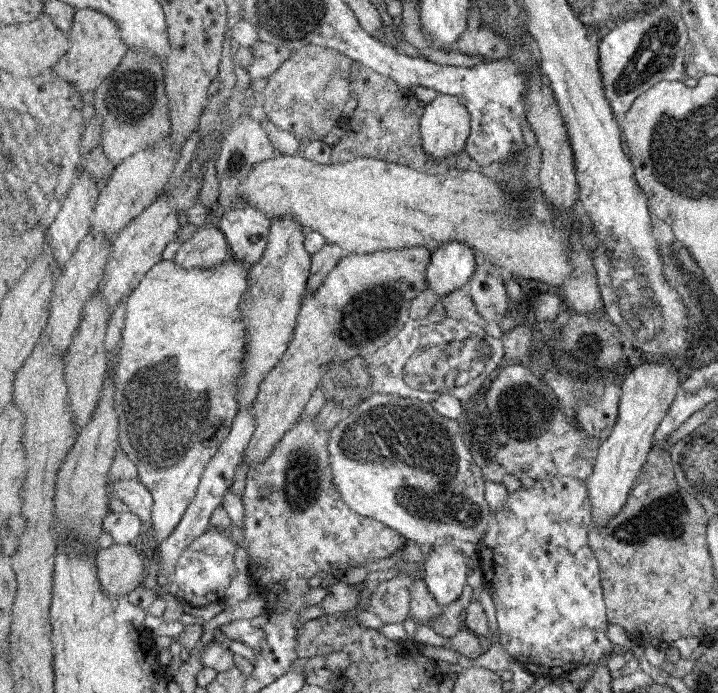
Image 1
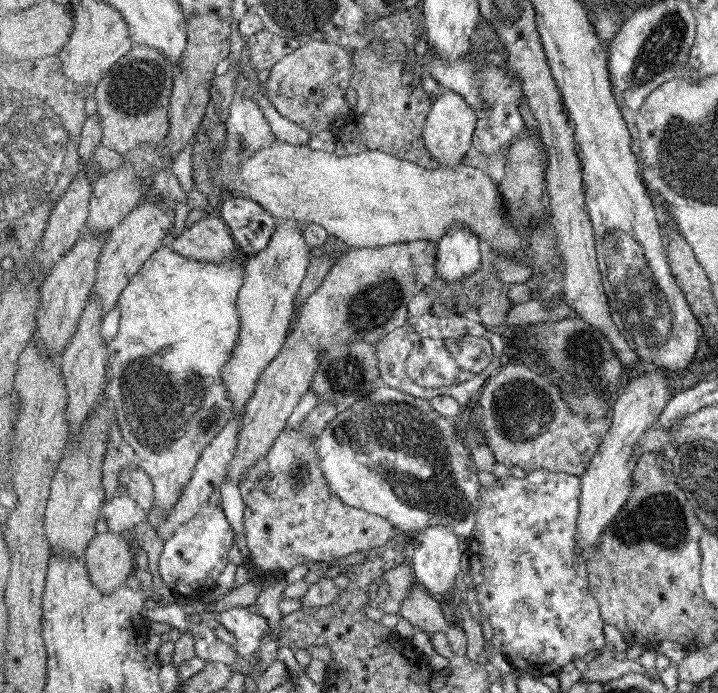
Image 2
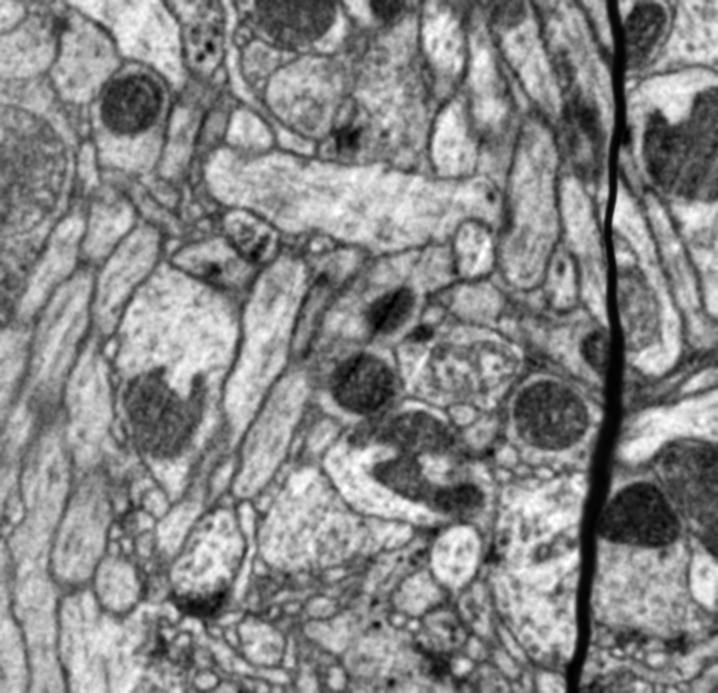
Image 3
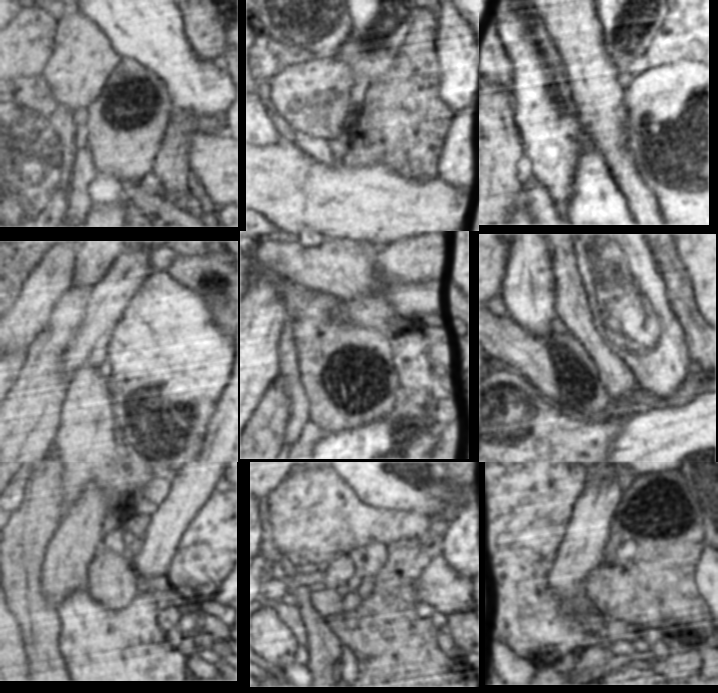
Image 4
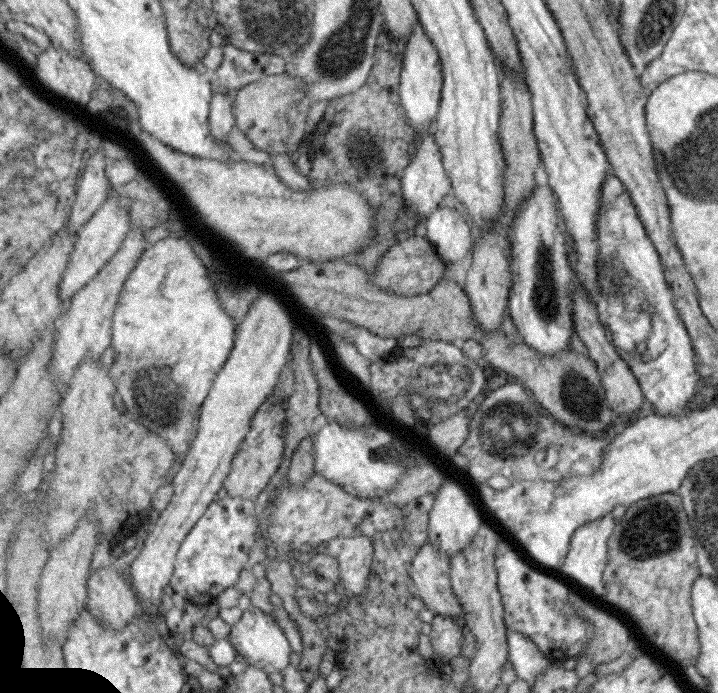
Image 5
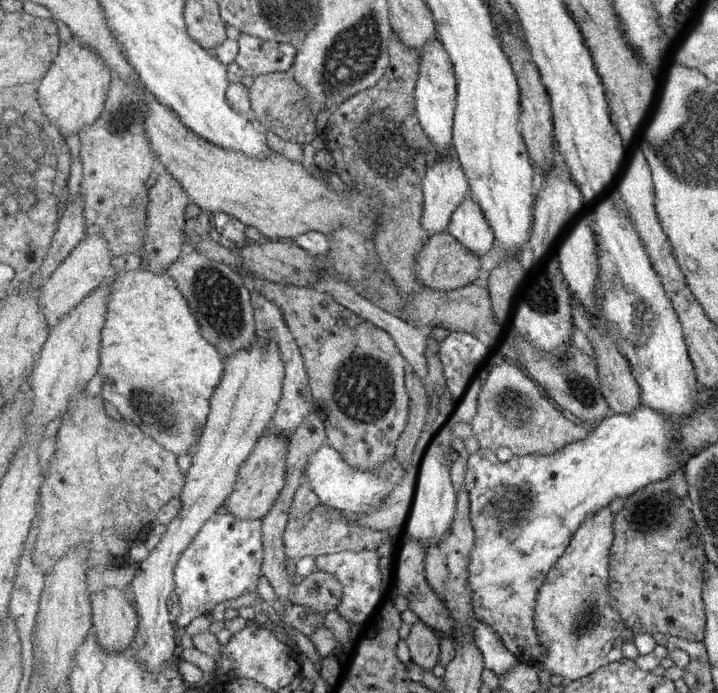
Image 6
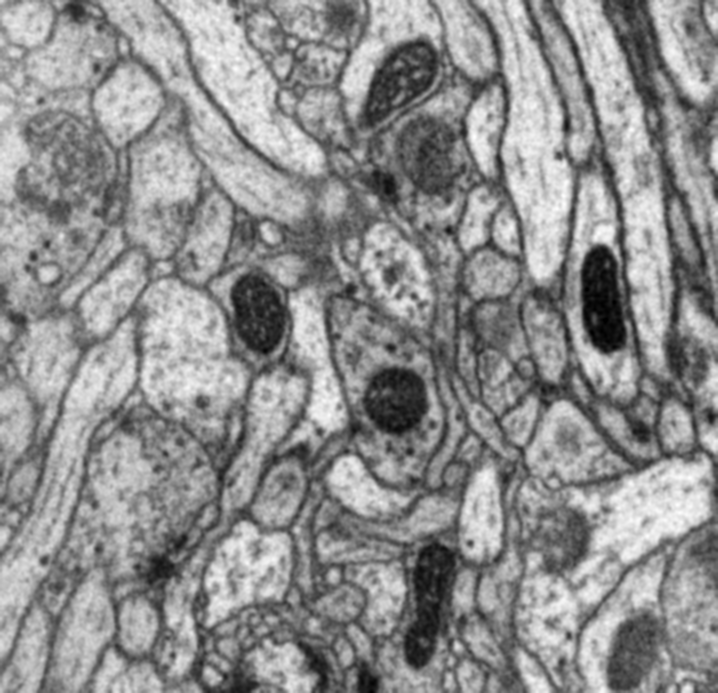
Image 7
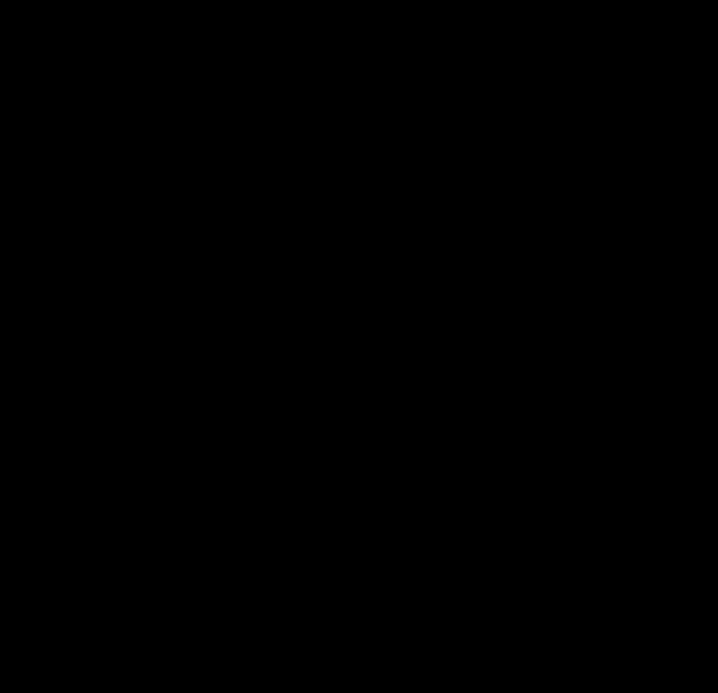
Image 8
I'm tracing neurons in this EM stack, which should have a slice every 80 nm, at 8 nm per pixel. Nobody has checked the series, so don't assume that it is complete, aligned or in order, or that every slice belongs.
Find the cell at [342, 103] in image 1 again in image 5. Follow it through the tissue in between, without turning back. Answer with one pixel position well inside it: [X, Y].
[274, 110]

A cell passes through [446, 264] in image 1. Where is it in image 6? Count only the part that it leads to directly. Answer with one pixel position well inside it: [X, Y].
[470, 225]

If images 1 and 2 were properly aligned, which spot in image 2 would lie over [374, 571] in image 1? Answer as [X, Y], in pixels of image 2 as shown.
[367, 564]

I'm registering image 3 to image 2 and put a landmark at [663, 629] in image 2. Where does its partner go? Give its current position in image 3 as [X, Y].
[656, 625]

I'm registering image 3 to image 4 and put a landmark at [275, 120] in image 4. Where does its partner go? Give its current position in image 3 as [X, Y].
[265, 121]

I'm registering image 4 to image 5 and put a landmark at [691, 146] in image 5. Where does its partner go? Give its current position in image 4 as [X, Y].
[676, 134]

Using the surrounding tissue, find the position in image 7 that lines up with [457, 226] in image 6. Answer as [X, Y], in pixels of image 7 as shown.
[495, 240]

